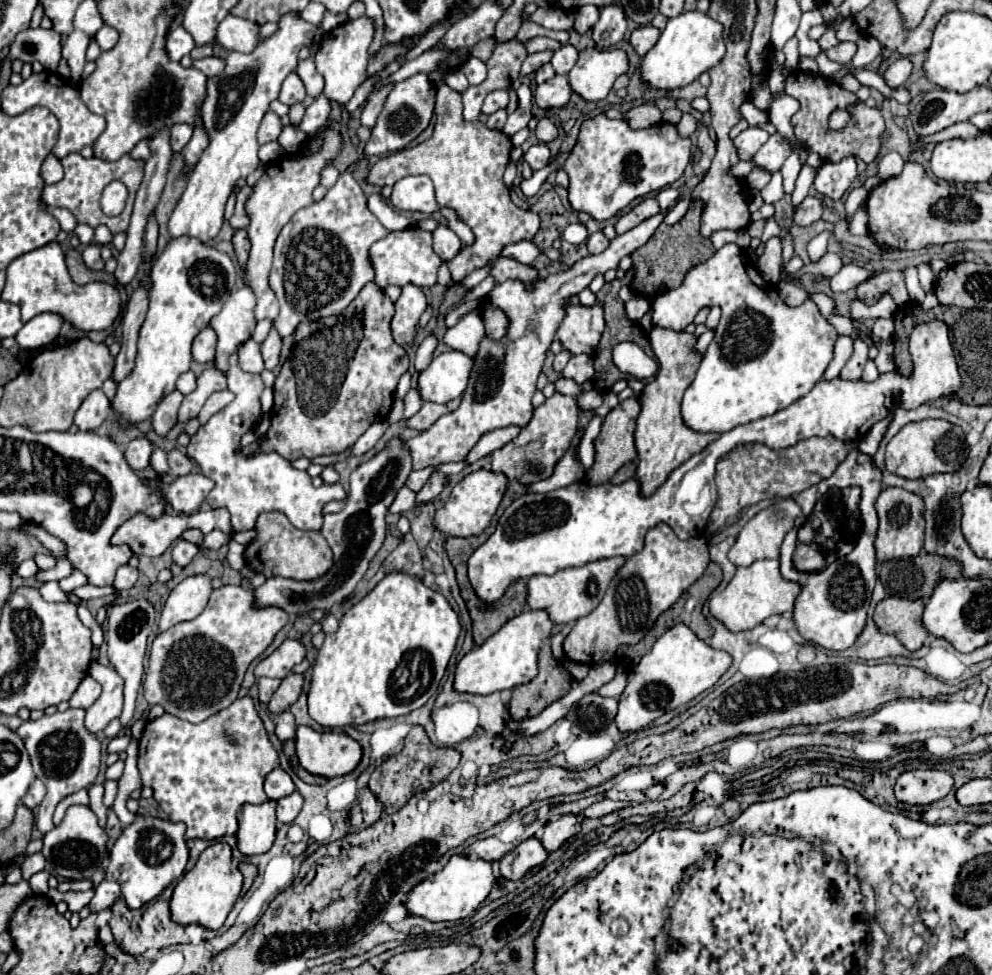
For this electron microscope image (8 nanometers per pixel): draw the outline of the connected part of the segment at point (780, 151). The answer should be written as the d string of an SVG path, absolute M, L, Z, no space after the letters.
M773 134L773 136L769 138L769 142L765 142L765 144L757 150L757 154L753 156L753 162L755 162L757 166L763 166L763 168L771 170L771 172L777 172L777 170L783 166L785 158L787 158L789 154L791 154L789 144L783 142L783 138L781 138L779 134Z

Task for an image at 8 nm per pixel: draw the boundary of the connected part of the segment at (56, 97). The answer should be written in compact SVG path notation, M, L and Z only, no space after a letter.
M43 70L41 74L31 74L31 76L29 76L27 80L23 80L19 86L11 86L11 84L9 84L9 86L3 90L1 100L3 100L1 110L3 110L5 114L9 114L9 116L21 114L23 110L27 110L27 108L31 108L31 106L45 106L45 108L49 108L49 110L57 116L61 128L59 128L59 140L57 140L57 144L55 144L55 148L53 148L53 154L55 154L59 160L65 158L65 156L69 156L69 154L73 154L73 152L81 152L83 146L93 144L93 142L101 136L101 132L105 130L105 120L103 120L103 116L93 114L93 112L83 104L81 96L79 96L79 88L73 86L71 82L67 82L65 78L61 78L57 72L47 72L47 70Z

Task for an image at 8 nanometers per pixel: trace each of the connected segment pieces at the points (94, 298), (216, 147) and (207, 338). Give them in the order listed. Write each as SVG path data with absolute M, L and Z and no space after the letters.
M55 240L27 254L21 254L9 264L7 284L1 298L21 308L23 322L29 322L31 318L43 312L57 312L57 314L63 314L65 320L69 320L71 324L75 324L79 330L85 330L85 332L109 328L121 310L119 292L113 286L105 282L91 282L91 284L79 286L71 280L65 266L65 254L59 242Z
M287 14L279 20L279 30L271 38L265 38L255 52L229 52L223 58L225 72L209 78L201 116L211 140L195 164L193 176L169 218L171 238L193 236L207 244L217 236L223 226L223 212L233 186L239 178L249 176L259 166L257 128L269 110L269 104L277 100L283 80L297 68L299 50L315 38L315 32L315 24L309 24L295 14Z
M213 328L201 330L193 340L193 358L197 362L213 362L215 360L215 348L217 348L217 334Z

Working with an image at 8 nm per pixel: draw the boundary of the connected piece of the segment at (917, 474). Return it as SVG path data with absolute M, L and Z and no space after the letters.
M919 420L905 424L893 440L887 444L885 450L885 464L887 470L903 476L903 478L923 478L937 472L957 472L969 452L969 444L965 442L965 434L959 426L947 422L947 420Z

